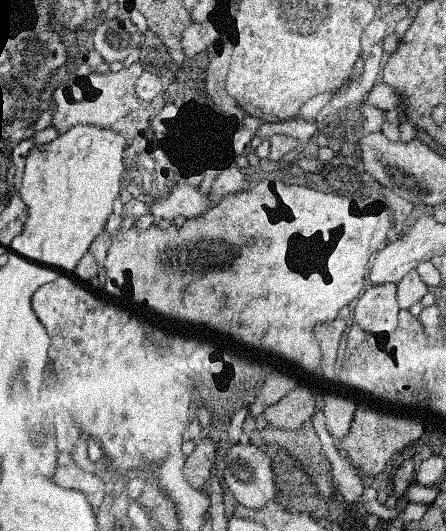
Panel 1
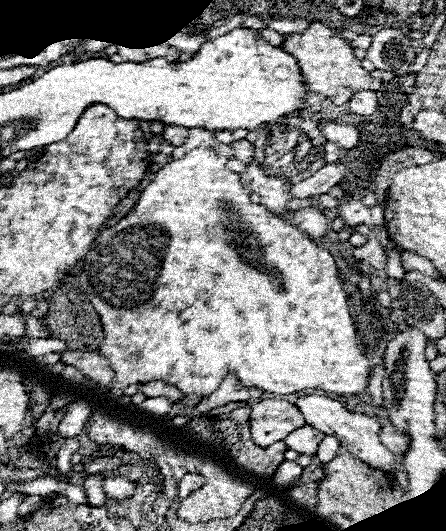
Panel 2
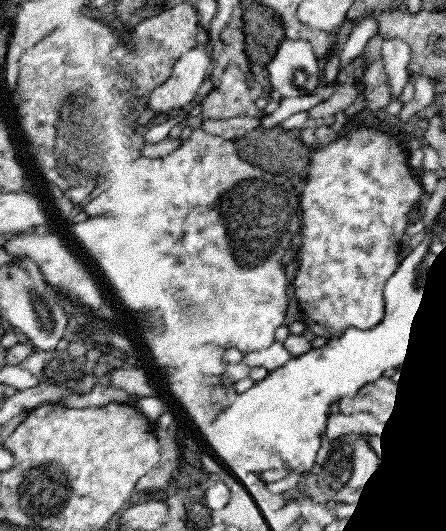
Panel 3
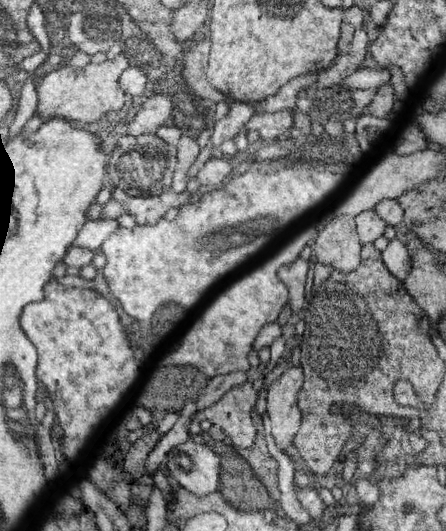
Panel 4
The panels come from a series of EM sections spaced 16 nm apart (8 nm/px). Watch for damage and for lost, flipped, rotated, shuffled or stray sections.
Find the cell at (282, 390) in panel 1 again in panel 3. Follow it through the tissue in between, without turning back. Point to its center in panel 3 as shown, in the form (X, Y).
(231, 129)

